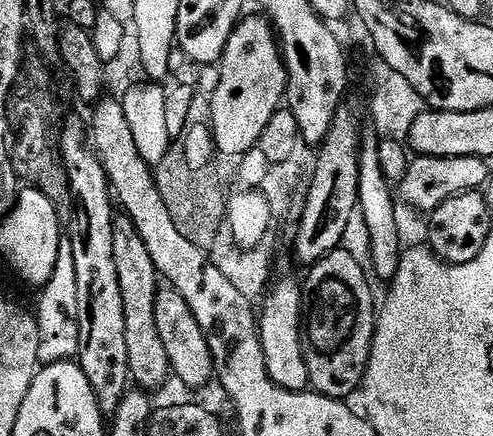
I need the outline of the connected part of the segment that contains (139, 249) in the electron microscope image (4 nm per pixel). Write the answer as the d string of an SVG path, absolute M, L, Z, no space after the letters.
M129 217L115 218L112 253L120 273L120 293L124 297L124 334L128 344L130 377L141 390L154 393L172 375L168 349L164 349L164 337L160 337L160 329L156 327L156 297L160 290L160 276L148 253L148 245L144 245Z

